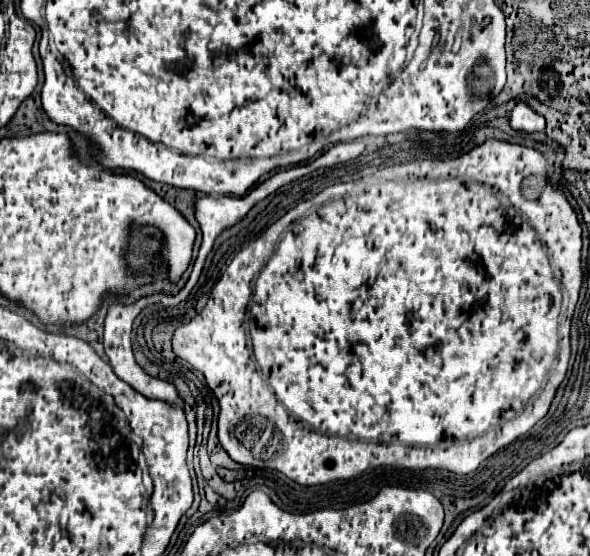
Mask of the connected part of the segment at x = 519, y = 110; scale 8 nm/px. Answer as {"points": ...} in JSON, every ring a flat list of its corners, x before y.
{"points":[[517,102,511,110,511,128,519,132,543,132,545,118,533,112,525,102]]}

